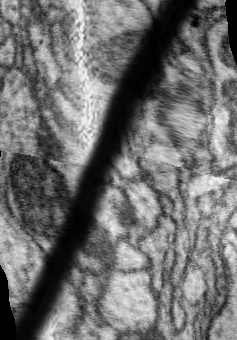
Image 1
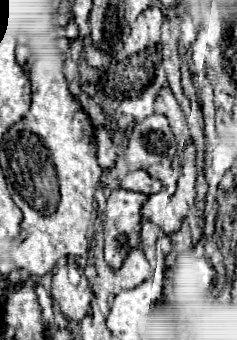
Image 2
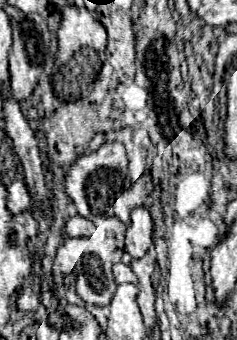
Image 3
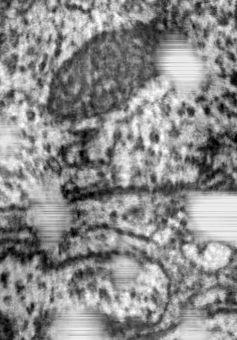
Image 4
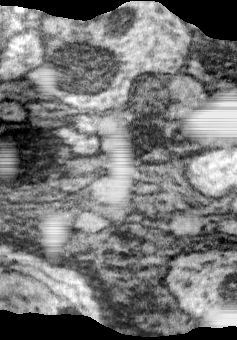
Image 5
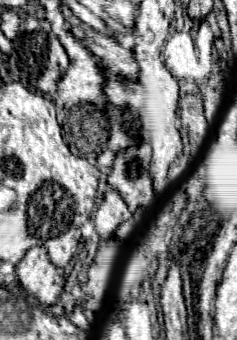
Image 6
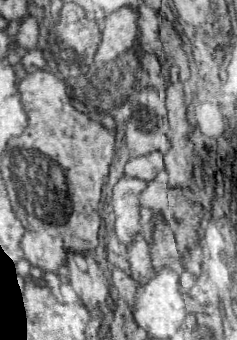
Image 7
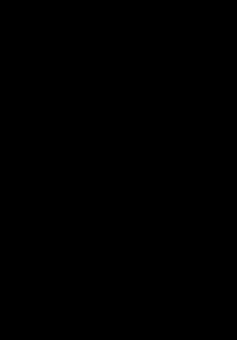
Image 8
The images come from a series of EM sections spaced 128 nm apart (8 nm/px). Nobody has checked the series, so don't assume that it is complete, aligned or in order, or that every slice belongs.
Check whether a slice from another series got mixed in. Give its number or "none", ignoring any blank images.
4

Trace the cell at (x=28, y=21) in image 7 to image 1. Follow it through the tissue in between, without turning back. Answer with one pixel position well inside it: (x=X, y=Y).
(x=6, y=56)

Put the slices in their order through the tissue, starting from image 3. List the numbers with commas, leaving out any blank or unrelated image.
3, 1, 2, 7, 6, 5

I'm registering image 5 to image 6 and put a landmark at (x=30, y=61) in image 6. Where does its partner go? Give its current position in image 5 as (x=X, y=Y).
(x=219, y=65)

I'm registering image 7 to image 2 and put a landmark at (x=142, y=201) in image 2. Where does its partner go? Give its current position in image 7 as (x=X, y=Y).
(x=150, y=193)

